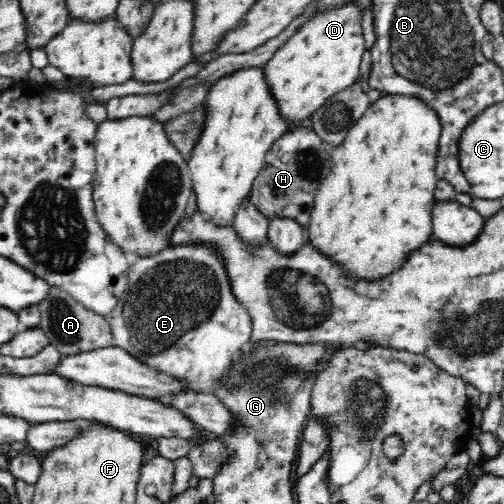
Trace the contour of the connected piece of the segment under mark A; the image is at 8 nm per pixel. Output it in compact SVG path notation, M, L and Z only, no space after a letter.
M50 285L46 296L37 305L40 311L39 326L46 333L49 343L56 346L61 355L78 354L79 351L94 350L94 347L114 345L106 317L84 308L60 287Z

